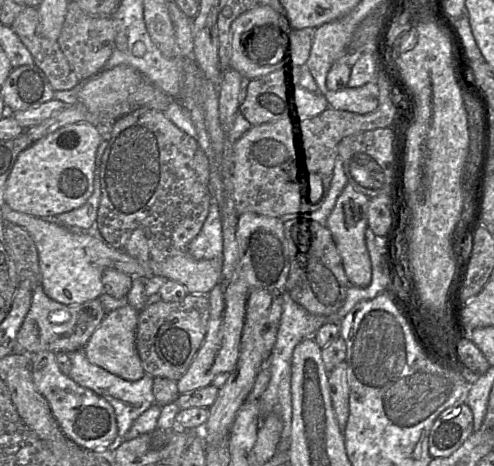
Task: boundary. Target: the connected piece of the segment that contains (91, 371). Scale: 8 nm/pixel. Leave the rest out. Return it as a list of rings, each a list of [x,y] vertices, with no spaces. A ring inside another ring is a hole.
[[[83,350],[69,352],[68,356],[71,361],[70,378],[78,385],[88,388],[103,397],[113,407],[119,439],[126,434],[133,422],[154,404],[155,400],[152,393],[153,378],[148,374],[145,373],[139,380],[128,381],[92,364]]]

